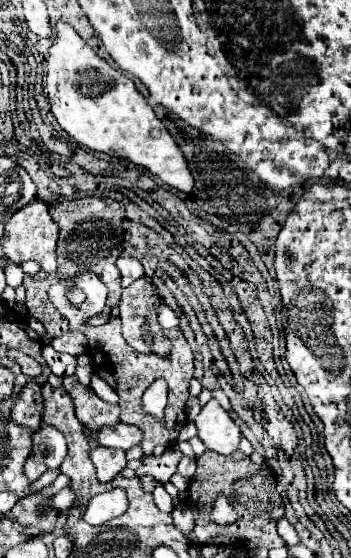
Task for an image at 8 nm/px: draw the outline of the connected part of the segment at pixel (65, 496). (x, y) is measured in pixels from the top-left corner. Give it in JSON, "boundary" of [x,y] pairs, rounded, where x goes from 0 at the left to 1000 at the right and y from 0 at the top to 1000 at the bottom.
{"boundary":[[[194,873],[177,876],[165,887],[154,887],[154,891],[137,898],[137,912],[154,912],[154,916],[165,916],[165,919],[194,916],[199,905],[205,905],[205,880],[194,880]]]}

